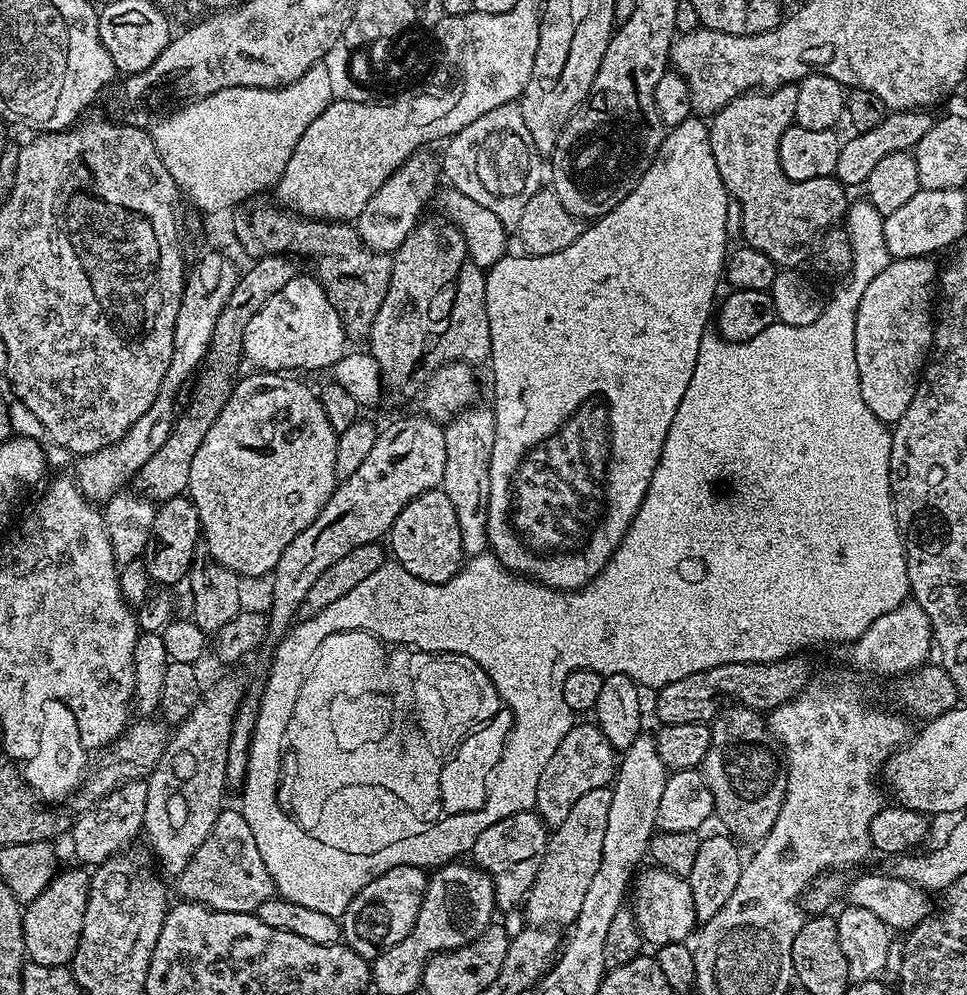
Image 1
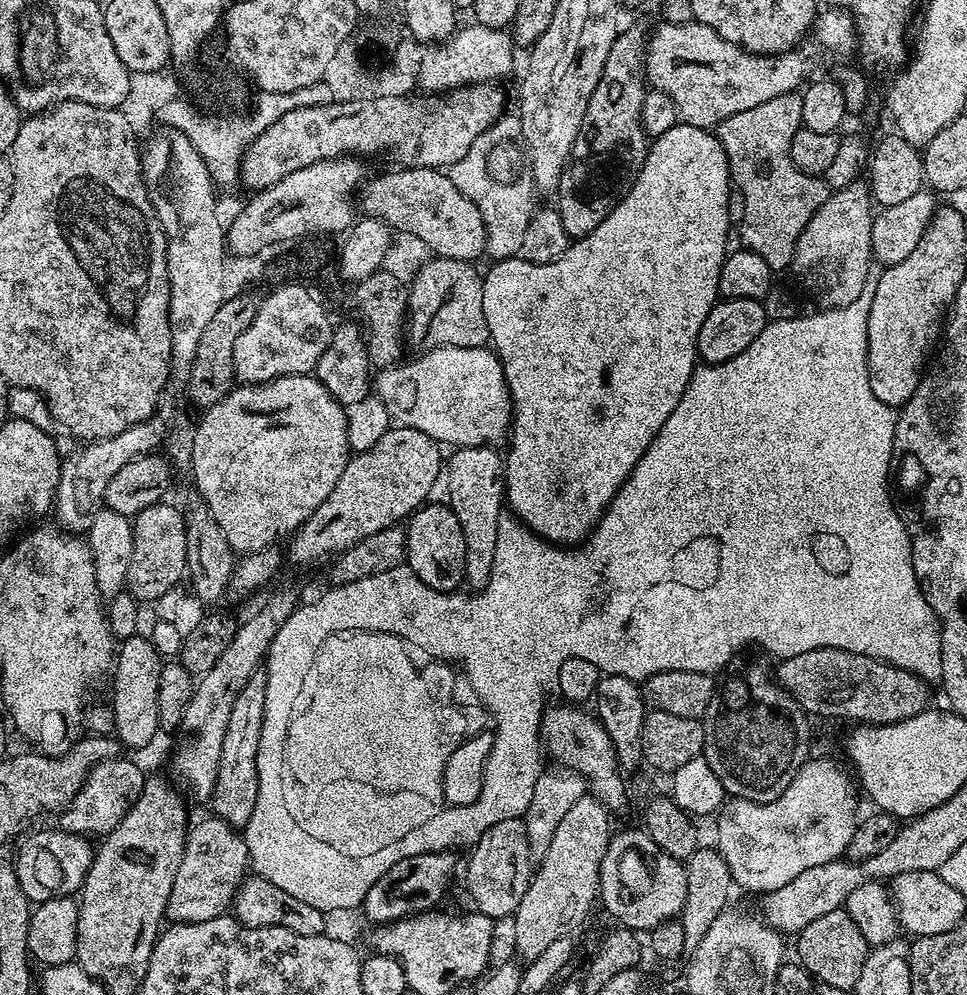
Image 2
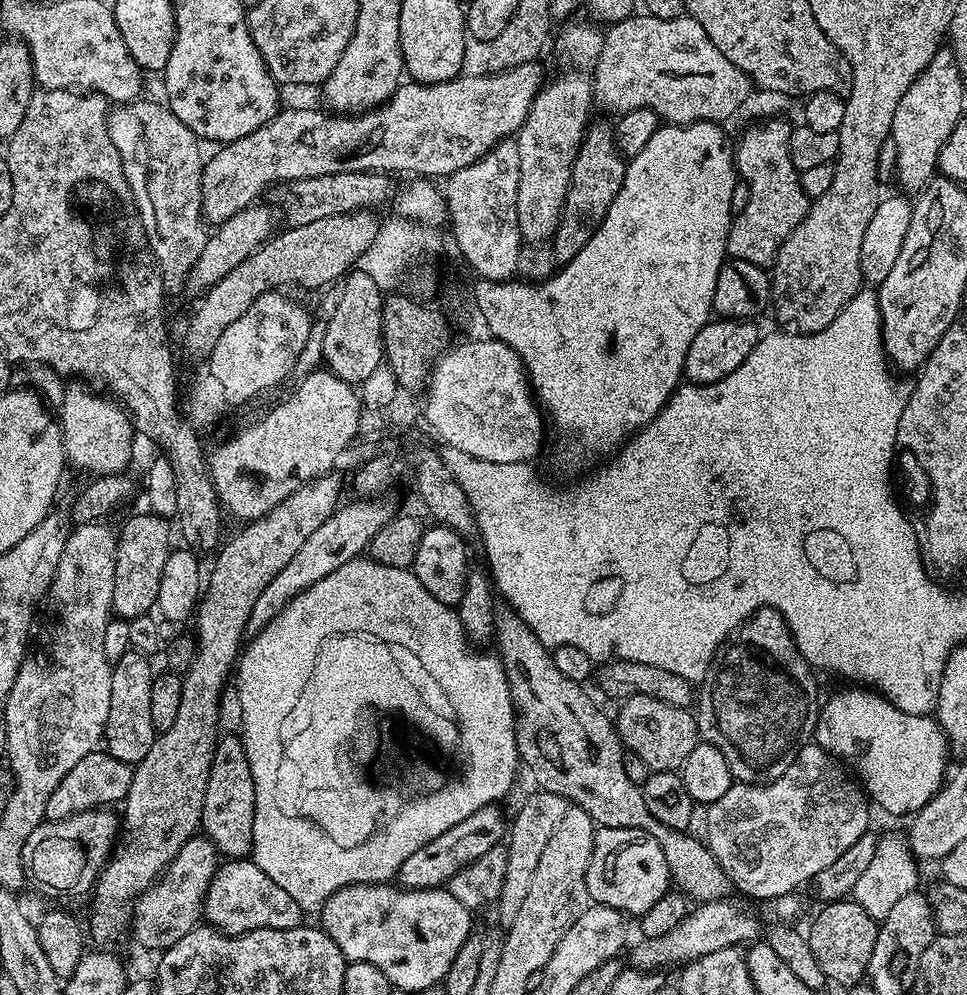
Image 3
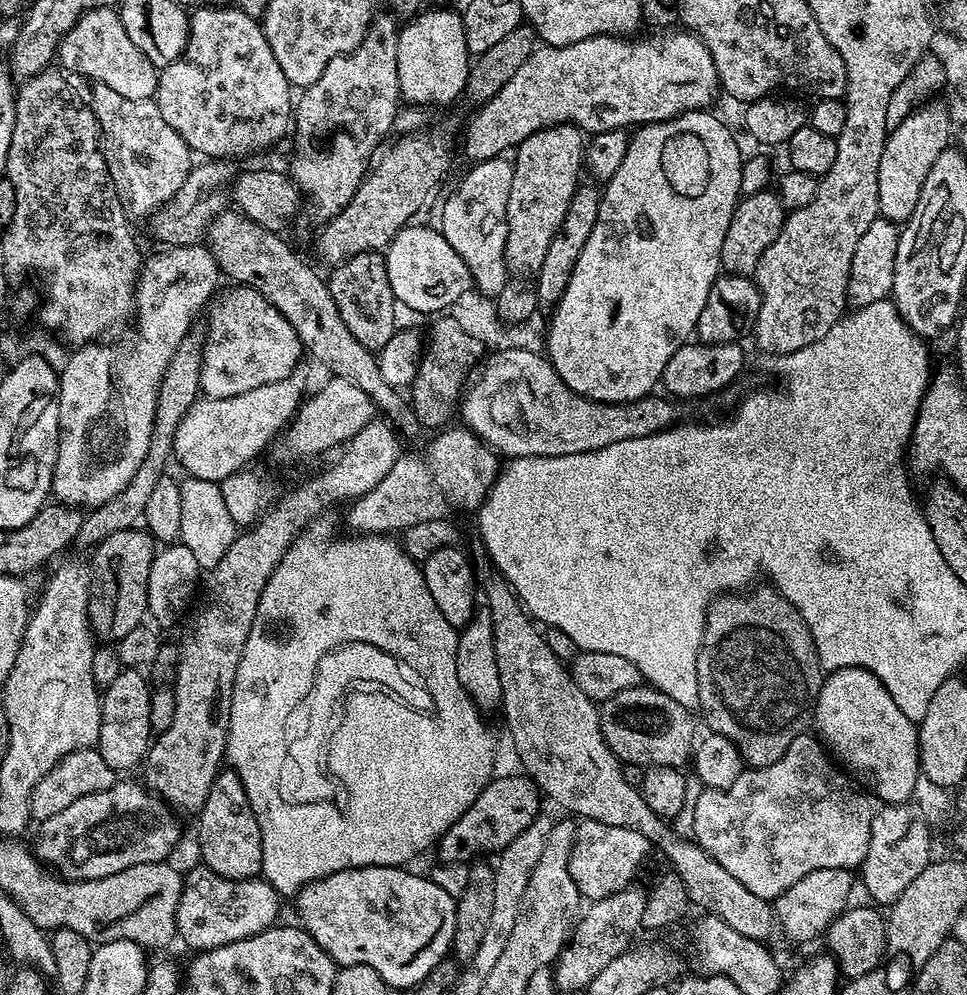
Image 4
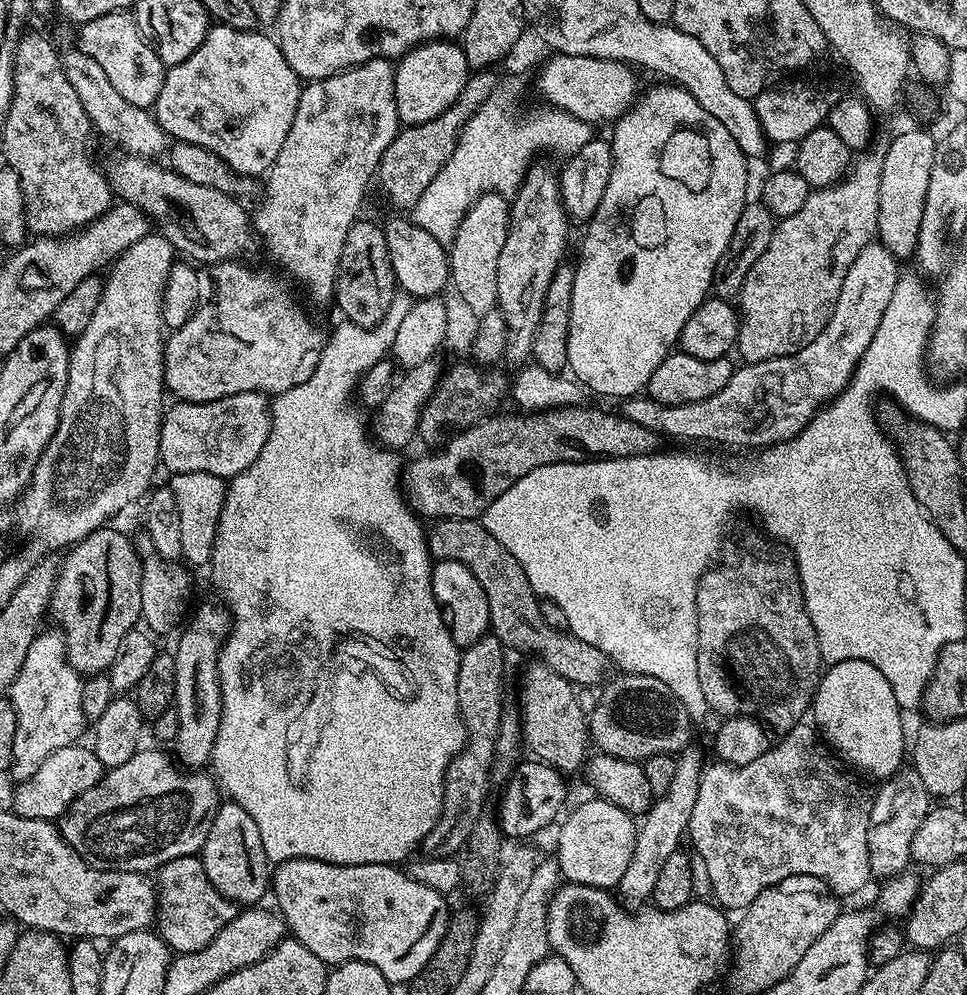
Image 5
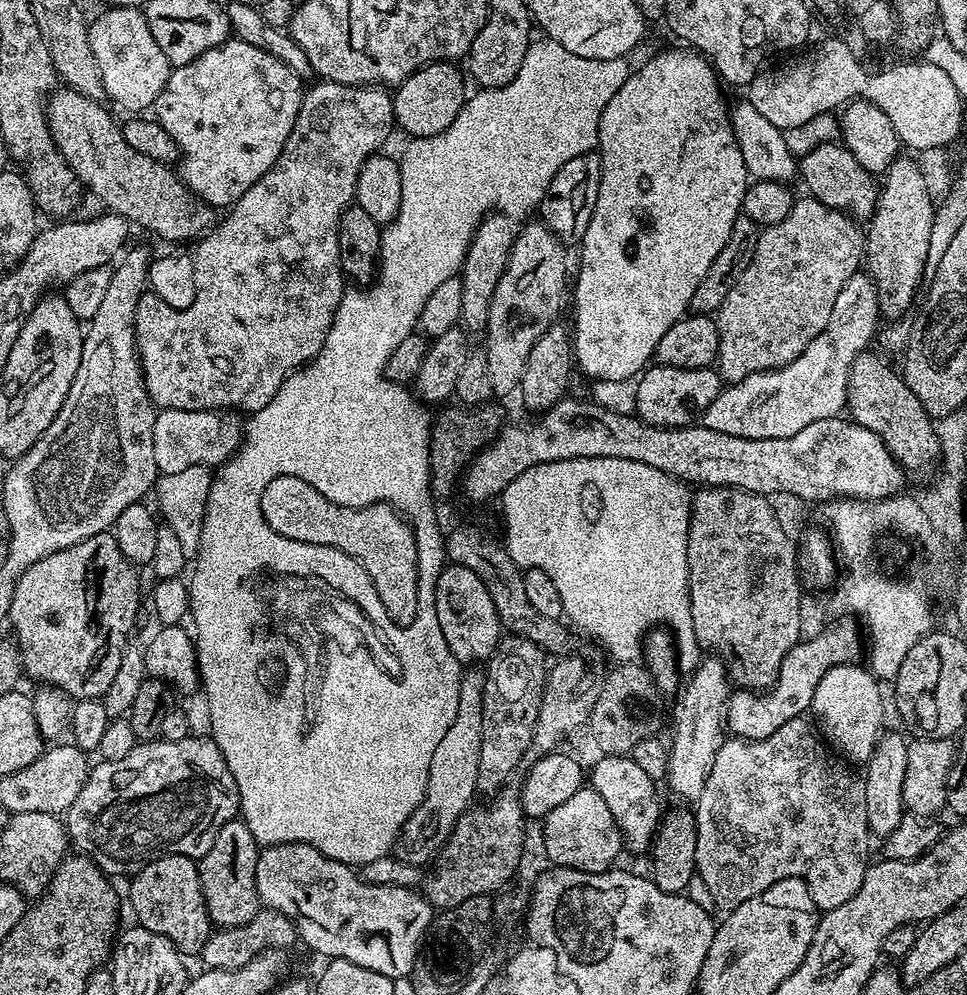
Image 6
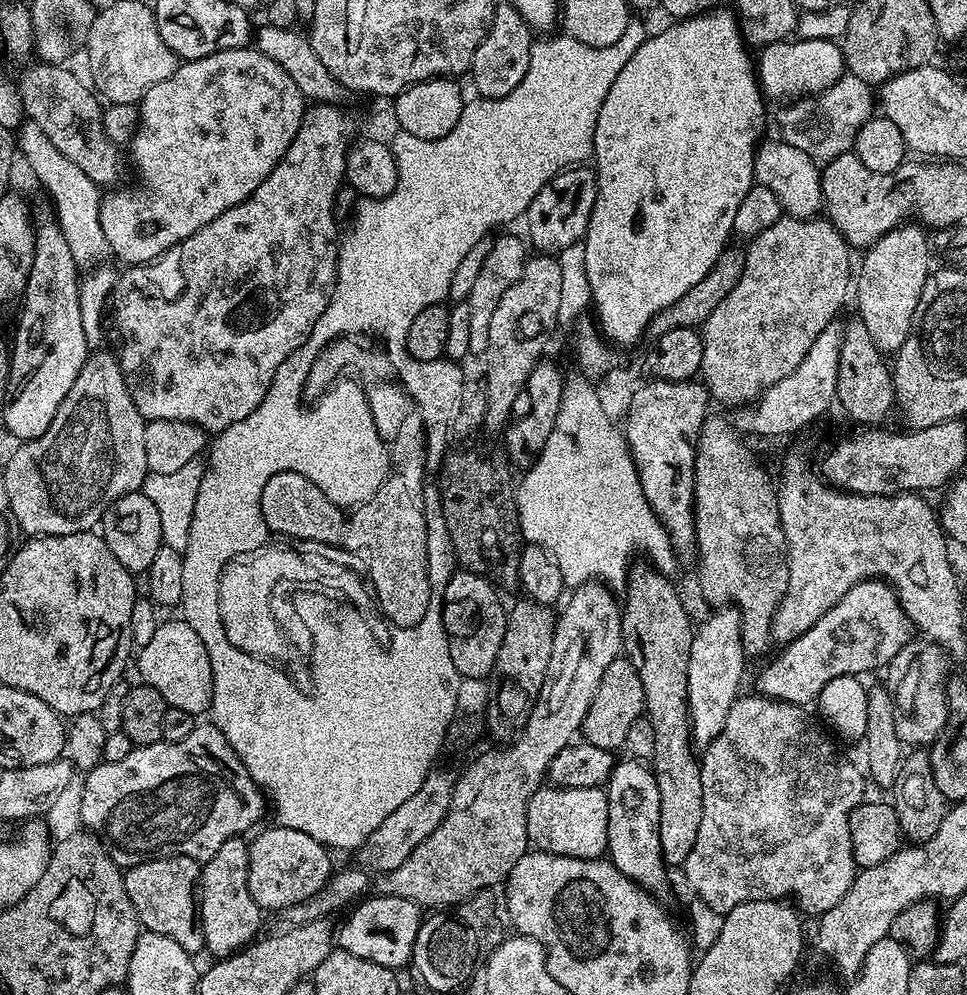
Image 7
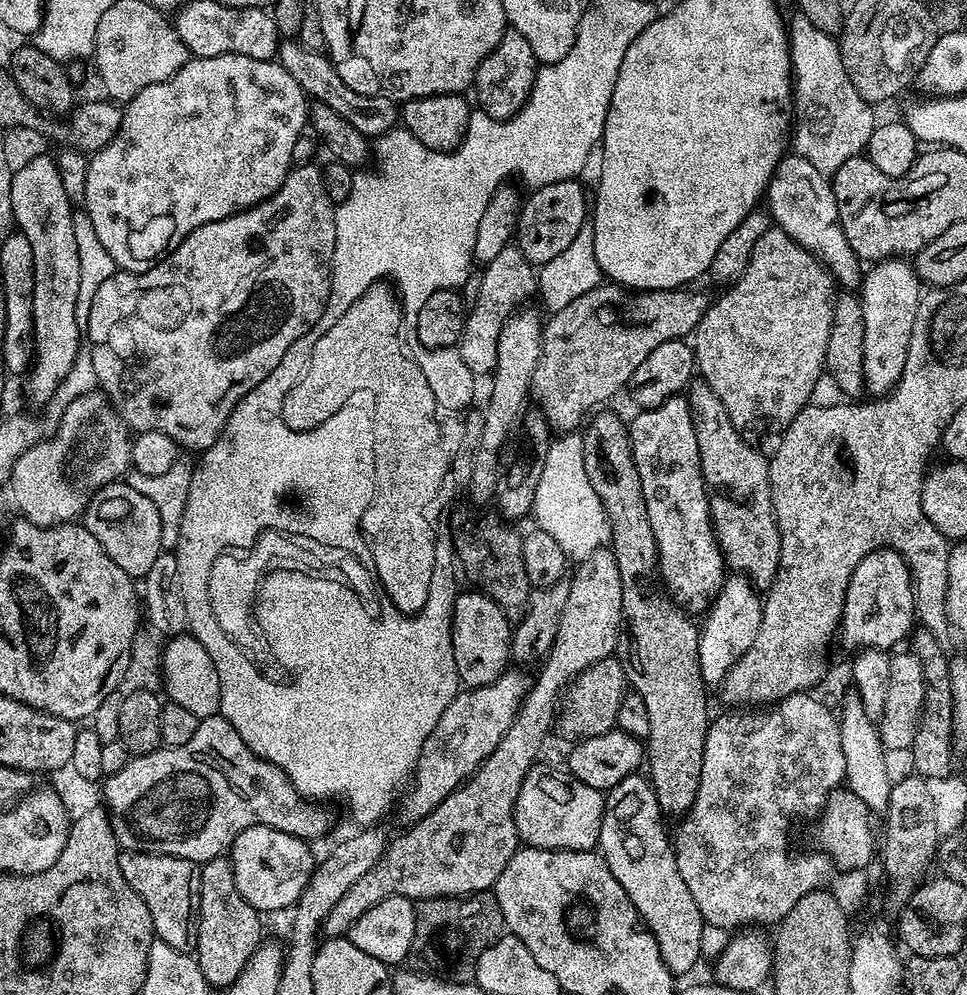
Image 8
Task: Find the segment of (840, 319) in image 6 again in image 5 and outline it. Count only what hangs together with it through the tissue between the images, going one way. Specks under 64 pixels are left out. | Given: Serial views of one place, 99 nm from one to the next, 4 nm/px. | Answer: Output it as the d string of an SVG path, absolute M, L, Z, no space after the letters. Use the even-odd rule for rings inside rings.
M873 242L862 250L862 254L858 254L858 258L854 258L850 270L846 270L846 278L842 282L842 290L838 293L838 302L834 306L834 314L830 314L830 322L826 322L826 326L822 330L822 334L818 334L818 338L814 338L806 346L802 346L802 350L798 350L793 356L783 356L782 358L770 358L762 362L754 362L753 364L741 363L739 367L733 371L730 382L726 382L726 386L722 386L722 390L718 390L718 394L710 394L710 398L706 398L702 402L690 402L689 404L659 404L656 400L651 400L646 394L637 394L623 401L622 415L630 422L638 422L638 426L646 426L646 430L655 432L661 438L673 436L676 440L709 440L712 444L729 444L732 448L752 448L748 450L759 450L767 448L774 444L781 444L790 438L797 436L811 420L814 419L817 412L827 405L828 401L836 399L842 389L852 380L854 370L858 366L858 362L862 358L862 354L866 352L866 346L870 344L870 338L874 336L874 330L878 328L878 322L882 320L882 314L886 314L886 306L890 306L890 298L894 295L894 286L902 279L902 272L898 265L897 257L890 254L890 250L886 245Z

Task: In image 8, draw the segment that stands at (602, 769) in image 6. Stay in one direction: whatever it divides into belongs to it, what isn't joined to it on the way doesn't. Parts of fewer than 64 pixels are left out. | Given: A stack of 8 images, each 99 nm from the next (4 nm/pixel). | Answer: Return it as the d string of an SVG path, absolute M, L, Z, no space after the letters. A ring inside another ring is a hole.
M632 773L605 795L598 850L618 884L626 890L645 927L654 934L667 968L673 975L680 976L701 961L705 923L678 871L675 849L662 822L664 816L651 781L639 773Z

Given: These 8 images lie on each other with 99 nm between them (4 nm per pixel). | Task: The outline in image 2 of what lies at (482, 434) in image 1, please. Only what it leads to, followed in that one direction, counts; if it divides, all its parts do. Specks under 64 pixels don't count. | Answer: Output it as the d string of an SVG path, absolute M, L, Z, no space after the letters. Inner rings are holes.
M492 446L483 448L457 448L451 454L452 457L447 457L446 460L446 480L448 476L448 497L446 503L451 508L454 518L458 518L458 526L462 526L462 538L466 542L466 570L464 571L464 579L467 587L472 590L479 590L486 586L486 582L490 582L490 570L494 570L494 546L498 546L498 526L500 525L500 517L506 508L506 493L504 490L504 482L502 479L502 456L496 453L497 449Z

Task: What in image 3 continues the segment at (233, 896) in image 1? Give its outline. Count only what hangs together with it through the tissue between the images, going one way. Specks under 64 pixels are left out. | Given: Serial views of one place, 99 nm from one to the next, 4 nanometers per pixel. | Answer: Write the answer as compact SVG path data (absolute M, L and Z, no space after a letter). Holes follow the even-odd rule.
M197 834L191 836L182 846L182 850L168 863L166 869L156 883L151 884L132 904L131 935L144 948L163 950L174 946L174 942L186 938L190 930L201 923L204 910L206 890L214 878L218 867L216 847L208 841L207 836Z

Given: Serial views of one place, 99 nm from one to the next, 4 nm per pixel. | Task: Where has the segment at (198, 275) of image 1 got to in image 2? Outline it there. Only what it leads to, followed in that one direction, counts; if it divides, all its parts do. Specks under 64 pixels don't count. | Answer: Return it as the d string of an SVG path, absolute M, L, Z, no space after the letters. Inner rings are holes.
M168 398L161 399L157 409L150 418L130 426L122 434L110 440L94 440L80 446L72 457L65 459L60 466L60 477L56 487L54 501L55 523L65 533L84 534L94 522L96 515L104 508L106 486L110 486L110 478L126 466L126 462L137 460L139 456L155 453L163 445L168 436L168 429L174 423L172 404Z

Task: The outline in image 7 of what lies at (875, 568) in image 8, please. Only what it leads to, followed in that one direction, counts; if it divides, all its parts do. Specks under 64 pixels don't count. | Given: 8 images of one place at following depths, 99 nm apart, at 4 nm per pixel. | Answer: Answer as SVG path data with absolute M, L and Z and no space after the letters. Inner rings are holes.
M873 578L858 582L810 630L779 649L780 657L772 660L756 676L755 691L772 700L781 700L808 706L819 697L826 682L843 676L863 677L863 672L875 668L887 669L888 665L914 638L910 618L900 605L892 585L887 580Z

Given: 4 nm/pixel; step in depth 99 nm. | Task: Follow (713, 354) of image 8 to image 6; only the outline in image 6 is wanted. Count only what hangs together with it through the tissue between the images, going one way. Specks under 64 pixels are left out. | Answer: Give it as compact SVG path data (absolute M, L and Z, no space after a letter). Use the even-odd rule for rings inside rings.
M811 198L803 199L797 199L790 214L777 224L761 227L758 250L754 250L750 266L742 270L742 278L734 282L730 294L726 294L726 302L714 313L720 335L715 367L725 381L735 382L755 372L794 362L794 358L826 330L826 322L830 322L830 313L834 311L834 301L842 286L846 286L855 272L861 271L866 256L865 229L846 212Z

